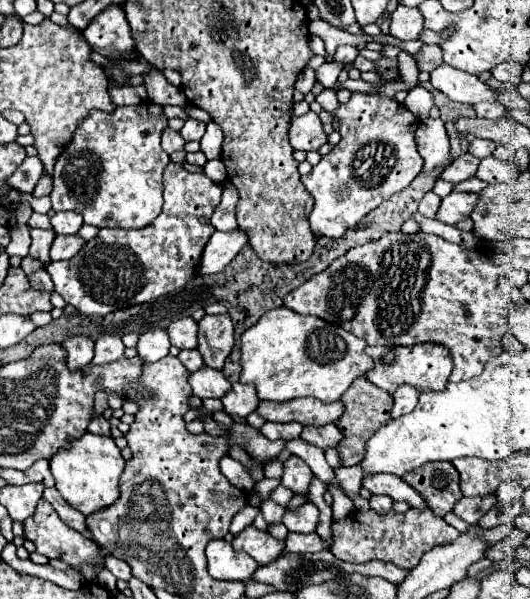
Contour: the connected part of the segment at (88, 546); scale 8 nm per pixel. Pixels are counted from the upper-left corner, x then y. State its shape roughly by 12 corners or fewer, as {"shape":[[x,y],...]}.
{"shape":[[48,501],[24,523],[36,553],[62,559],[86,581],[104,563],[98,545],[68,527]]}

